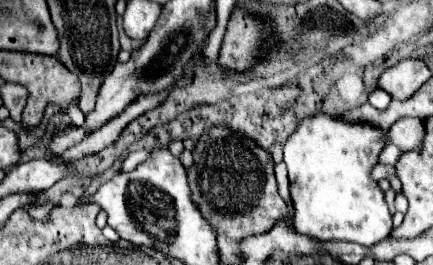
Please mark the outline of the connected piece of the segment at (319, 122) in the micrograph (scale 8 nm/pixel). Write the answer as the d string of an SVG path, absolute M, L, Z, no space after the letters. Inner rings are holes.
M316 114L304 118L284 144L290 194L294 206L294 230L316 240L344 240L376 244L392 232L384 192L370 172L380 152L388 146L388 132L368 122L344 122L340 114Z

